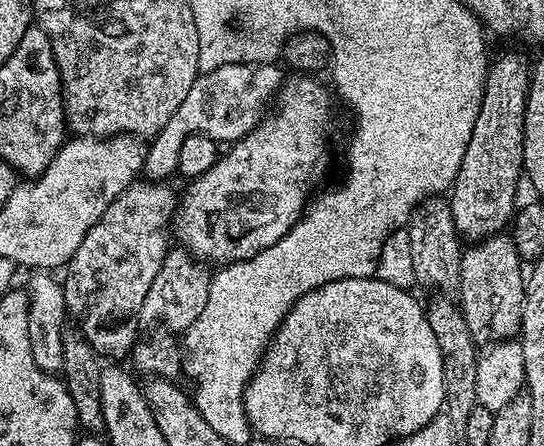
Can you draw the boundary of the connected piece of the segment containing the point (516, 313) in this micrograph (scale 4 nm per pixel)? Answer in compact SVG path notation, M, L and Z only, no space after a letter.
M509 234L488 235L485 239L471 242L463 250L460 278L456 289L462 316L475 344L513 340L521 332L522 306L526 300L526 279L523 260L519 259L516 245Z

